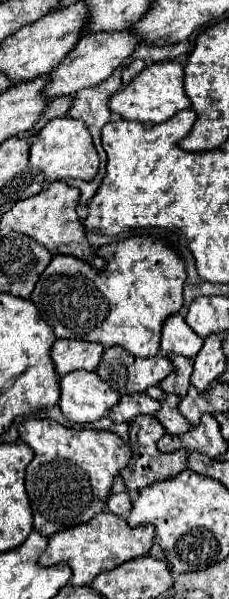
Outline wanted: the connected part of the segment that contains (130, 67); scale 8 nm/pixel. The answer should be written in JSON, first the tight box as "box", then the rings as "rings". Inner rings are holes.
{"box":[122,59,146,85],"rings":[[[134,59],[134,61],[130,61],[126,67],[124,67],[124,71],[122,71],[122,83],[124,85],[128,85],[142,69],[146,67],[146,63],[142,61],[142,59]]]}

